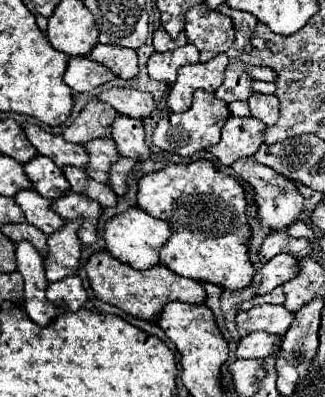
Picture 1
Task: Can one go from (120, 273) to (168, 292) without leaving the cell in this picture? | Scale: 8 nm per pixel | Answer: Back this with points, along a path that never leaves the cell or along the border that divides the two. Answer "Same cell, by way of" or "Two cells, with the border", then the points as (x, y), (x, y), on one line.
Same cell, by way of (132, 273)

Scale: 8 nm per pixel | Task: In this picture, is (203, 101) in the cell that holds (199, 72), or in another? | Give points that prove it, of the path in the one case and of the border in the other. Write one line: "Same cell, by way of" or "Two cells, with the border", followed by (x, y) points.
Two cells, with the border (170, 111), (177, 114), (188, 111), (192, 106), (192, 99), (197, 90), (215, 92)

